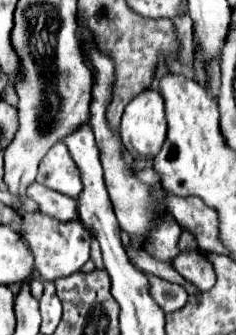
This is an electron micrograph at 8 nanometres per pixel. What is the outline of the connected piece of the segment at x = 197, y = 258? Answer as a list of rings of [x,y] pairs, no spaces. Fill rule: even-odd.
[[[185,249],[173,263],[173,267],[187,279],[191,281],[193,285],[197,285],[201,291],[209,291],[217,277],[215,277],[215,271],[211,267],[211,263],[201,255],[201,253],[195,253],[193,249]]]

